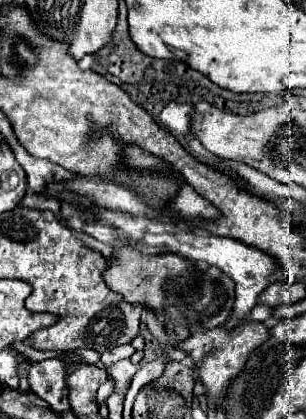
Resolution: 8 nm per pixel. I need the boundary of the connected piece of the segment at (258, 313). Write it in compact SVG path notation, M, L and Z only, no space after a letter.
M258 304L258 306L254 306L254 308L252 308L252 312L250 312L250 320L264 322L264 320L268 320L268 318L272 316L272 312L274 312L274 308L268 308L268 306Z

